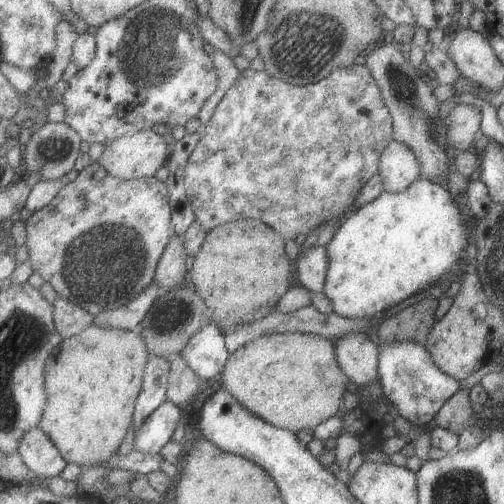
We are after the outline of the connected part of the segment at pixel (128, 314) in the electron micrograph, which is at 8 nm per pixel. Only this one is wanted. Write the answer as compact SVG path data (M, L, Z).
M156 280L153 282L153 286L149 286L147 290L143 290L143 294L140 294L139 298L131 300L129 304L96 315L97 326L138 331L147 312L151 310L151 306L158 299L157 290L161 290L161 287Z

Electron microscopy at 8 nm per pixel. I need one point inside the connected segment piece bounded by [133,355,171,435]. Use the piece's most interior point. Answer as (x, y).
(155, 386)

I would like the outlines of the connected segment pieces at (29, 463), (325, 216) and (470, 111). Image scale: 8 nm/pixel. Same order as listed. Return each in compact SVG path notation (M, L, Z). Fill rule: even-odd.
M41 427L31 429L23 436L18 452L30 474L41 480L58 477L69 466L55 442Z
M354 64L347 68L335 69L330 77L324 78L318 83L303 86L295 86L277 80L277 78L269 76L269 73L265 72L265 70L243 69L241 76L237 78L233 88L229 90L229 94L217 106L217 112L213 113L211 122L206 127L201 128L203 138L201 138L201 142L197 145L187 165L186 185L191 204L195 208L196 218L207 232L211 232L213 228L217 228L221 224L233 221L237 222L243 219L261 220L261 222L267 222L269 226L273 226L275 230L281 232L286 240L295 240L299 235L308 237L319 226L323 226L325 222L343 221L355 212L355 200L359 198L359 192L379 175L383 154L386 153L387 146L395 141L394 124L394 115L391 114L391 108L387 106L381 87L366 64Z
M455 104L446 117L447 140L451 147L459 151L473 149L477 132L481 128L483 110L479 106Z

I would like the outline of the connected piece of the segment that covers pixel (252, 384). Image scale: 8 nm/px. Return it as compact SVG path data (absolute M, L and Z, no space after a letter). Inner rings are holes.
M271 333L244 344L227 361L222 372L222 386L227 388L243 406L259 414L263 420L293 432L313 430L341 410L349 376L339 364L335 343L330 338L313 333Z

